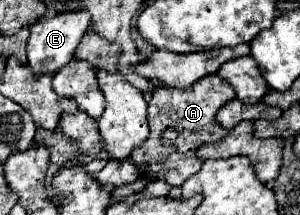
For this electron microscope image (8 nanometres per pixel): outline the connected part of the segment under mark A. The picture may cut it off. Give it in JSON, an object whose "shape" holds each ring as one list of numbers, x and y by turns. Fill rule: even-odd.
{"shape":[[208,75,208,77,200,79,196,85,188,87,188,89,156,87,156,91,152,93,152,99,148,103,150,137,140,147,136,147,132,151,132,161,138,167,138,171,142,173,142,177,162,179,170,185,182,185,188,177,192,177,202,165,202,161,196,159,196,155,194,155,196,147,200,147,202,143,220,141,222,137,228,135,228,131,222,129,214,121,214,115,222,105,226,105,234,97,236,97,234,89,224,79,220,79,218,75],[166,127,174,127,180,133,176,143,170,145,170,147,164,147,160,143,160,133]]}

